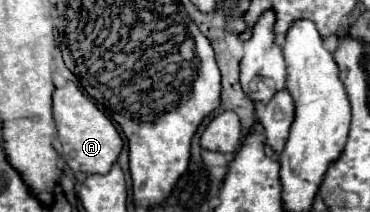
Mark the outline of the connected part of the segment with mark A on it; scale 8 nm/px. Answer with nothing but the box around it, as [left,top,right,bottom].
[53,81,123,173]

